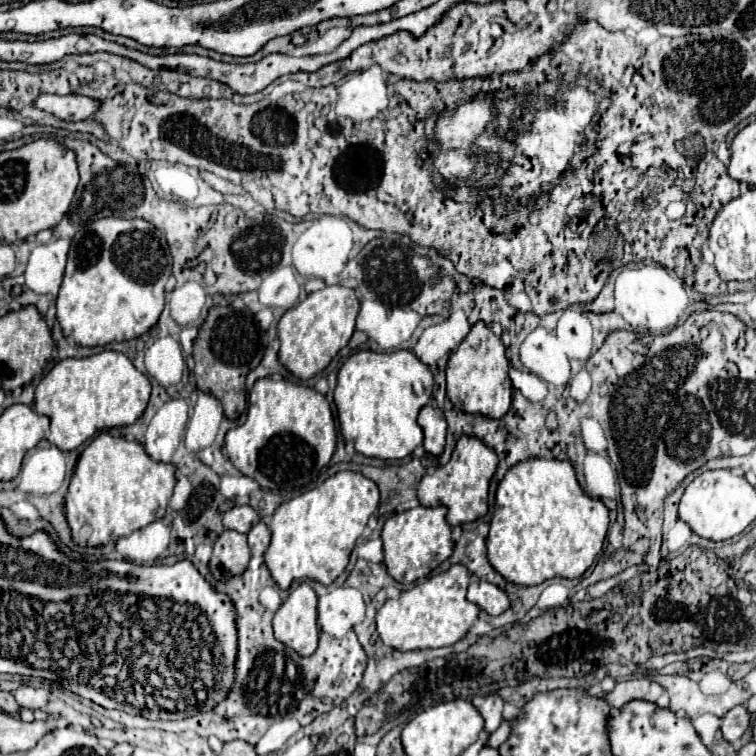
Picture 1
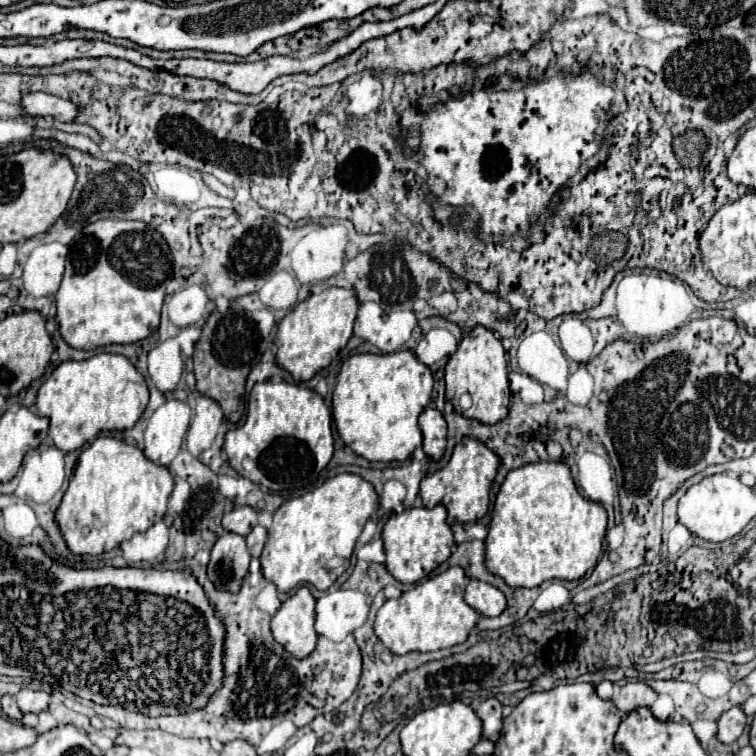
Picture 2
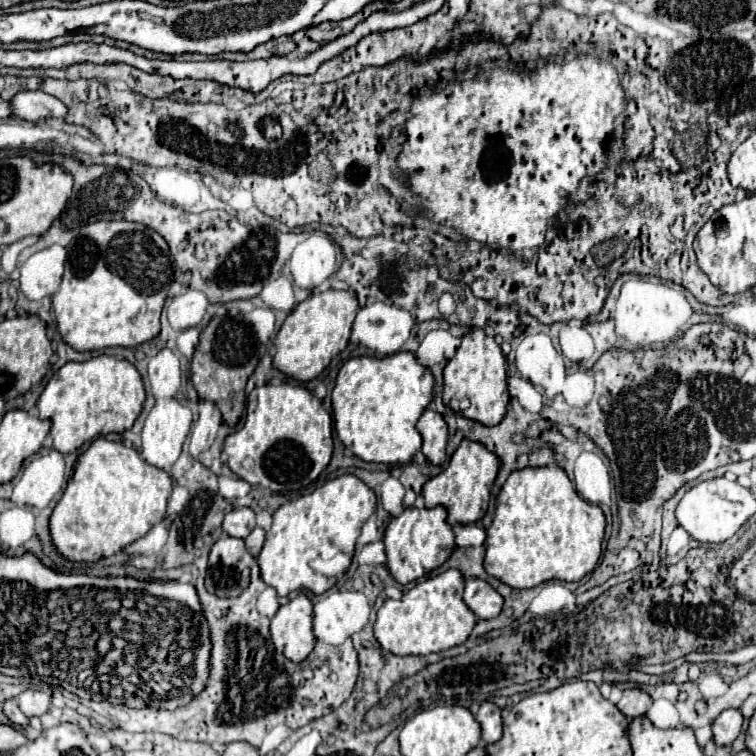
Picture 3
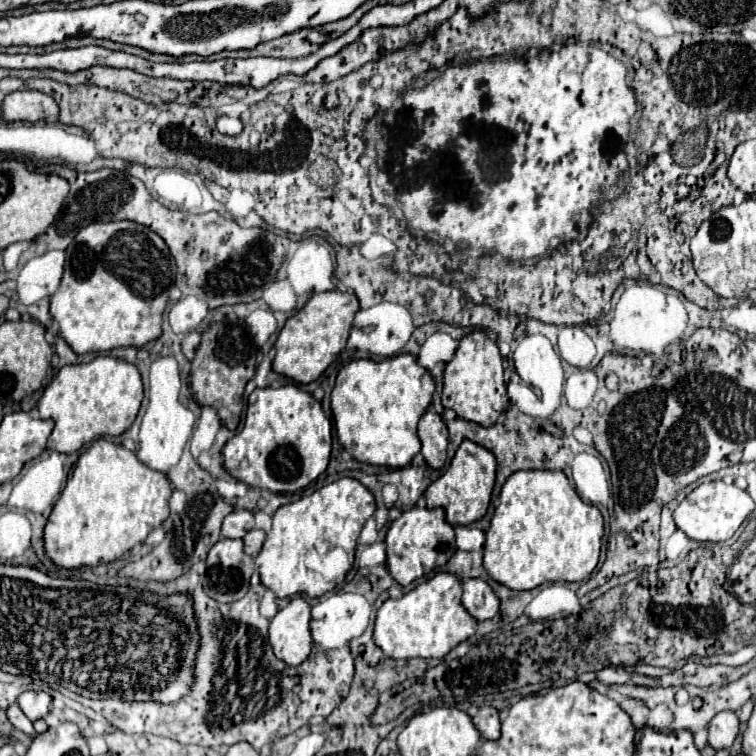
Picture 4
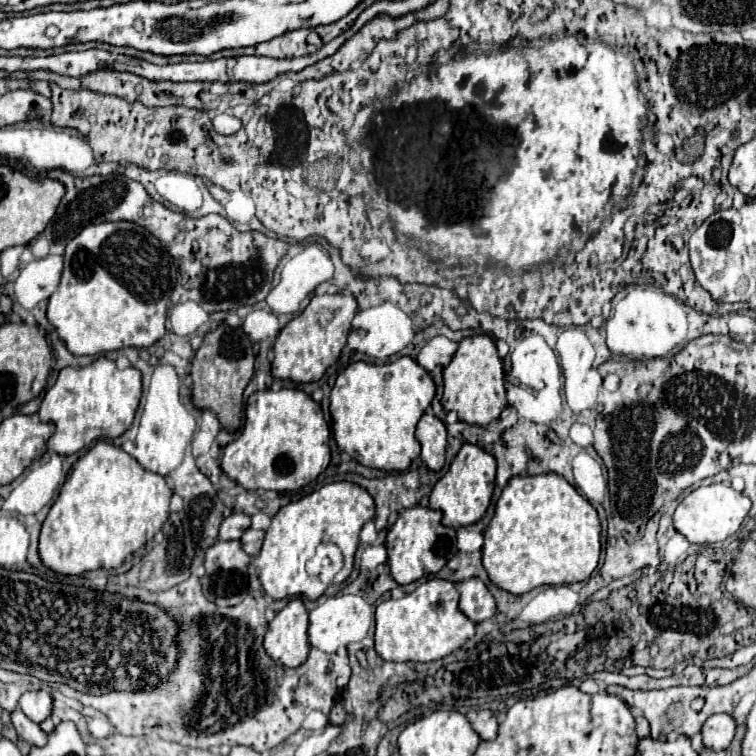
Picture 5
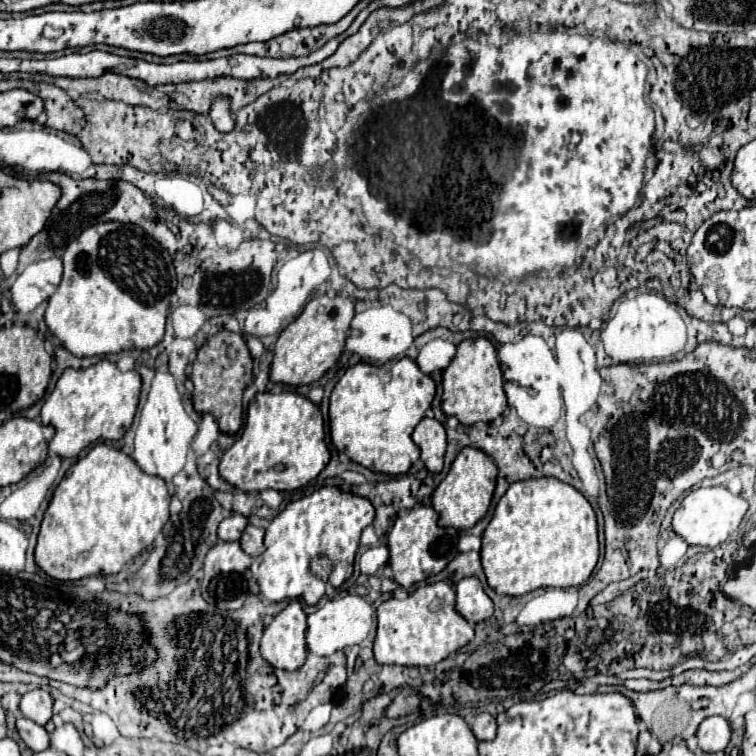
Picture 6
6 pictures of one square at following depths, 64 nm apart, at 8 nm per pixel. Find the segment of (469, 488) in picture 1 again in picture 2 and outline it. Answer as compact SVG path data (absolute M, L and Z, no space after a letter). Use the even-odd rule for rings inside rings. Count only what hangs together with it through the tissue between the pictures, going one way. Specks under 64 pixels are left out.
M464 438L460 444L456 444L450 462L442 470L438 470L422 480L420 498L426 508L434 508L436 504L446 506L450 526L458 524L458 522L460 524L476 522L488 512L490 486L494 482L498 466L500 466L500 460L490 448L480 444L476 438Z

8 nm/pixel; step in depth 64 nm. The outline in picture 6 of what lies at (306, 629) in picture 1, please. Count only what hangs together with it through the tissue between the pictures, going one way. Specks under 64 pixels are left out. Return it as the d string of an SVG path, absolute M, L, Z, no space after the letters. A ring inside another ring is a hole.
M292 600L264 630L260 654L272 668L298 670L308 654L306 648L306 614L298 600Z

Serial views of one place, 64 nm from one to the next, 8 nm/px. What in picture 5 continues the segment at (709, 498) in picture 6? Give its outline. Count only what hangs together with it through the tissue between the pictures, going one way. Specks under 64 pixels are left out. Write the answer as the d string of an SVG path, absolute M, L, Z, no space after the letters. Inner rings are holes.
M710 484L700 486L692 490L676 508L674 512L674 528L692 544L714 544L724 542L728 536L732 536L742 520L746 518L752 502L744 494L732 490L726 484Z

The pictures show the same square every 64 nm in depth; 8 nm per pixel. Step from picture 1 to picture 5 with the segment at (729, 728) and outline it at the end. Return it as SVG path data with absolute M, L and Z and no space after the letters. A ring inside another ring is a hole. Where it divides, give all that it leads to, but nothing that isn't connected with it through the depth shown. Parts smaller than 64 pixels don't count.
M728 714L710 716L702 726L702 744L710 750L726 750L734 738L736 722Z

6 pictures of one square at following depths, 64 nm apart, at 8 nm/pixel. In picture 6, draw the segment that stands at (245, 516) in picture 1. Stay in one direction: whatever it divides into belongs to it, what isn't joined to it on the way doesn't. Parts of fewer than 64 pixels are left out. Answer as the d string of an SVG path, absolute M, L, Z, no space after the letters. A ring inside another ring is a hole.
M232 514L232 516L228 516L228 518L224 518L220 522L220 526L218 526L218 538L222 542L236 542L236 540L240 540L246 524L248 524L246 516Z

